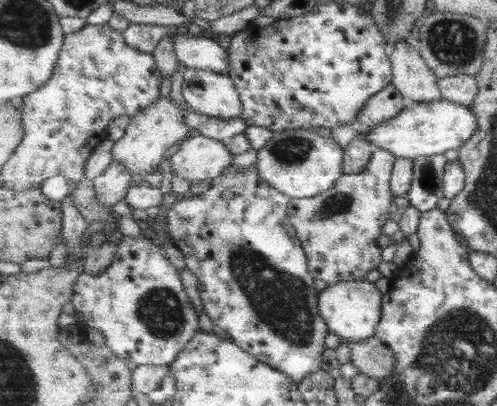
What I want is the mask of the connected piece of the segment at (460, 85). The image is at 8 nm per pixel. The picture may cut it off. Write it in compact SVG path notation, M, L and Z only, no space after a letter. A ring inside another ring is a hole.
M459 74L438 79L442 98L471 107L480 91L476 75Z

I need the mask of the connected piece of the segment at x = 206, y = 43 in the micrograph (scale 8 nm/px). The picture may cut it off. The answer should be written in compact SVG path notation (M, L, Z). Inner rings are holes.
M175 34L175 53L178 60L186 67L212 70L229 74L231 55L229 49L223 48L219 42L207 34L198 36Z

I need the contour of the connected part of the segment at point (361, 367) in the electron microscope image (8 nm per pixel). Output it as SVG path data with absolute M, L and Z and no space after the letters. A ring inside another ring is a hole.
M373 336L364 341L346 343L351 349L351 362L359 372L376 378L379 382L395 373L395 352L379 338Z

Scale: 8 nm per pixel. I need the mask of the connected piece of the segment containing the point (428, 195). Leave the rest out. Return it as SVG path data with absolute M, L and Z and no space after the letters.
M443 154L421 156L414 160L414 178L407 200L422 213L439 206L444 196L445 166L447 158Z

